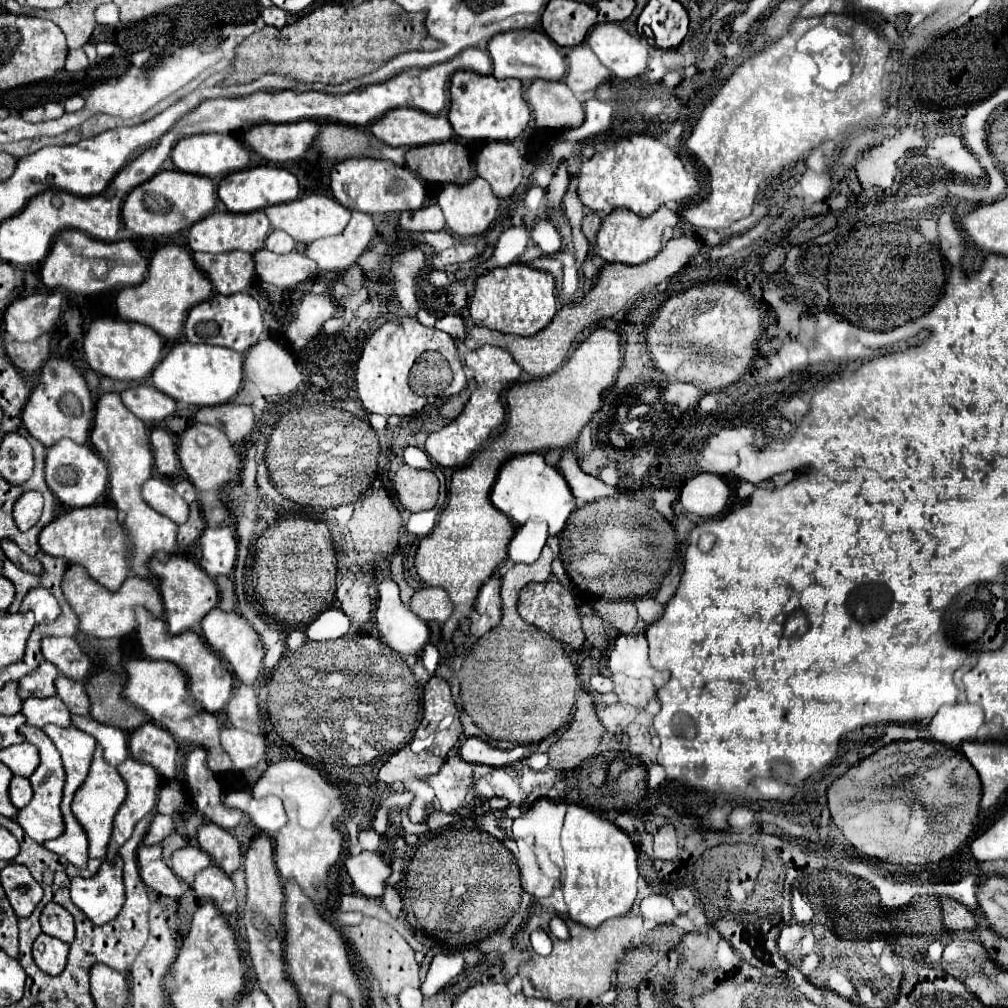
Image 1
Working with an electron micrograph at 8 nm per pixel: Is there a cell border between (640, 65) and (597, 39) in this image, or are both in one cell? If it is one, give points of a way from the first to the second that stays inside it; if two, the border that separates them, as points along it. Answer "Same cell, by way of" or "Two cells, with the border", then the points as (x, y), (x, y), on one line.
Same cell, by way of (618, 48)

